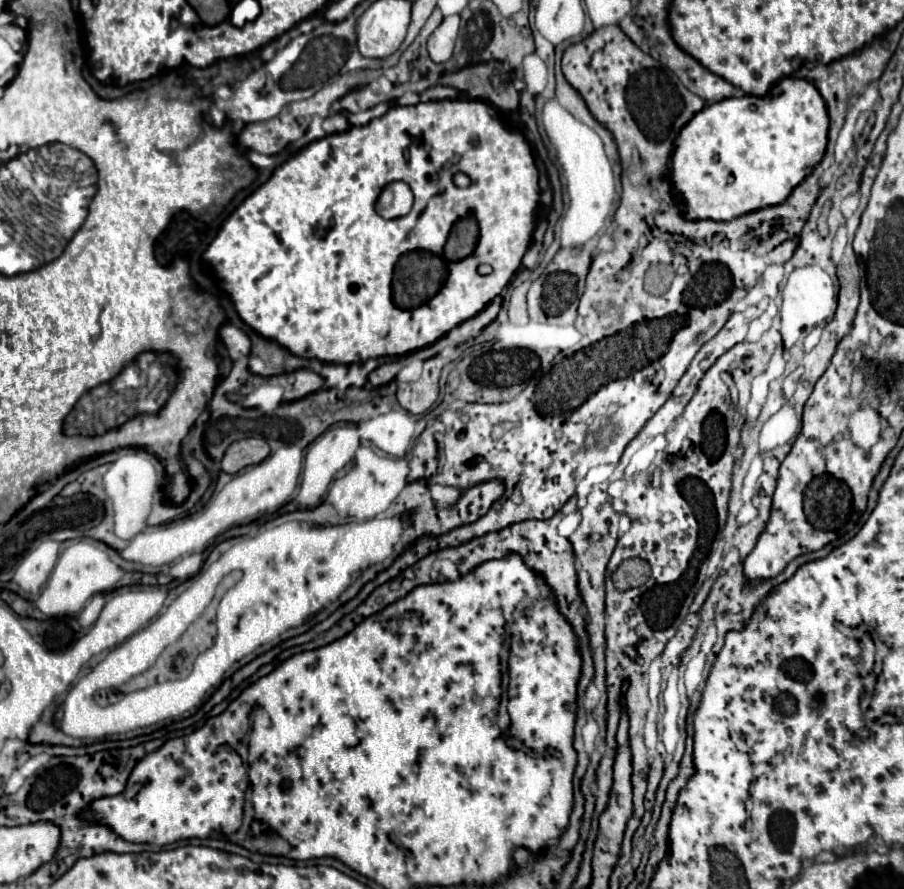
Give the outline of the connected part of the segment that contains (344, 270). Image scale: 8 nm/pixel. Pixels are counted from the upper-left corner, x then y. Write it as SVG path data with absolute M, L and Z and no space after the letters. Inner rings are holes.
M442 99L442 101L428 101L428 103L416 103L410 107L392 107L386 115L372 119L368 125L364 127L350 127L344 133L336 133L336 135L326 135L324 139L318 139L314 143L310 143L308 147L304 147L300 153L296 153L292 159L288 159L284 165L280 165L274 175L260 187L256 189L222 225L220 233L216 235L216 239L210 243L210 247L204 253L204 259L216 269L218 277L222 279L224 289L228 291L232 303L236 305L236 311L240 313L240 317L244 319L246 325L250 325L256 333L260 333L262 337L270 337L274 341L278 341L282 347L286 347L290 353L298 355L298 357L308 357L308 359L320 359L326 363L342 363L342 365L350 365L350 363L358 363L358 361L366 361L366 359L378 359L382 355L404 355L422 347L432 345L434 341L438 341L442 335L446 335L452 327L456 327L458 323L474 317L476 313L480 313L496 295L502 293L502 289L512 281L516 269L522 263L524 253L530 247L532 241L532 233L538 225L538 217L536 213L540 213L542 205L540 205L540 185L538 185L538 167L534 161L534 153L524 137L524 133L512 131L508 129L502 121L500 121L500 113L486 101L480 99ZM456 173L464 173L472 179L472 185L466 189L460 189L454 185L454 175ZM390 181L404 181L412 187L414 191L414 209L398 219L382 219L376 213L376 201L378 195L382 193L382 189L390 183ZM474 213L480 225L480 241L478 247L472 255L468 255L466 259L453 263L450 267L446 285L442 291L438 291L428 303L408 311L408 309L400 309L394 305L392 301L392 275L394 275L394 265L398 261L400 255L404 255L404 251L412 251L412 249L428 249L434 253L442 253L442 249L448 239L448 231L451 231L454 224L468 215ZM488 263L492 265L492 273L488 275L478 275L478 265Z

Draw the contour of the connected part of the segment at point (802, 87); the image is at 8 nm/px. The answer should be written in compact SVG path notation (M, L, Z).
M798 77L782 79L776 87L772 87L772 91L766 97L742 95L742 97L728 97L728 99L722 99L718 103L706 105L702 111L698 111L692 117L692 123L688 123L688 127L684 127L684 131L680 131L680 135L676 139L674 167L672 167L672 187L676 187L676 193L686 201L686 217L688 219L730 221L730 219L740 217L744 213L750 213L750 211L770 207L770 205L778 205L778 203L786 201L786 197L792 193L792 189L798 187L812 173L812 169L822 161L824 151L826 151L826 143L828 143L828 125L830 125L828 123L828 109L826 109L826 103L824 103L822 95L816 91L816 87L810 81L798 79Z

